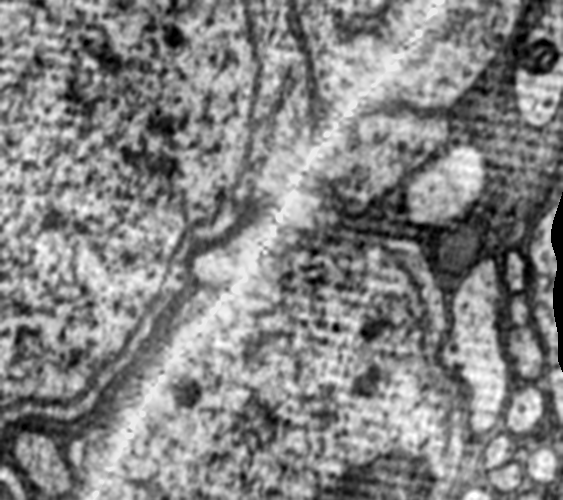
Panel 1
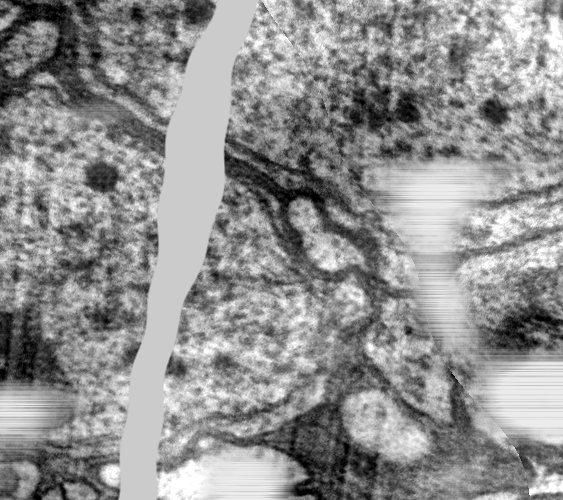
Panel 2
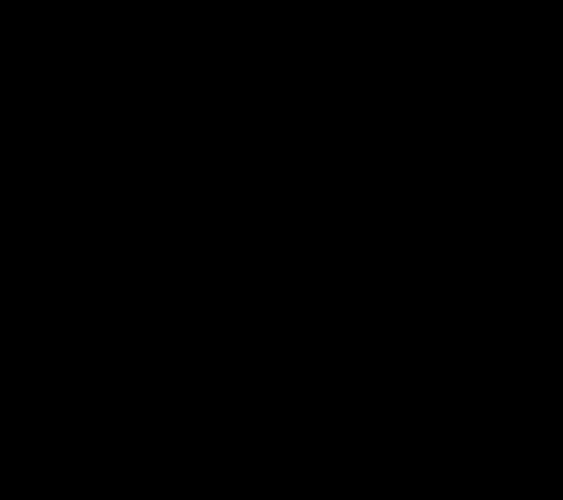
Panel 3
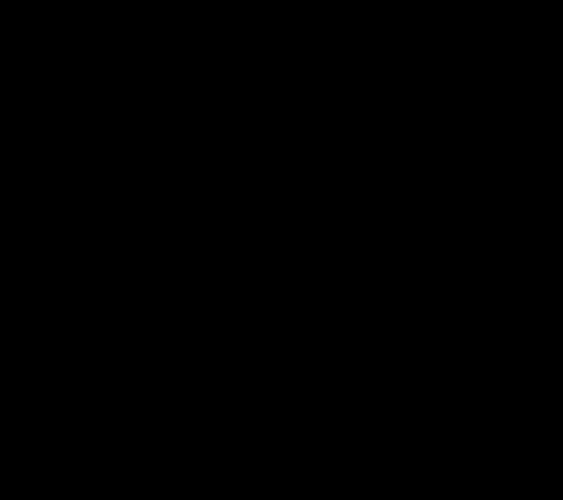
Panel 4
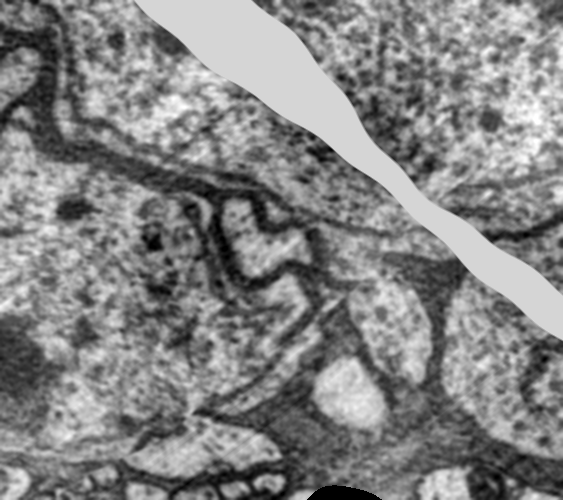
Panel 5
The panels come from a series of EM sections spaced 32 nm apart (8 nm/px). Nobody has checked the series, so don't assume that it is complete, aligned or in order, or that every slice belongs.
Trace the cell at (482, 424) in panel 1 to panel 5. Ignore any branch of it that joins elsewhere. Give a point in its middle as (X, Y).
(200, 441)

